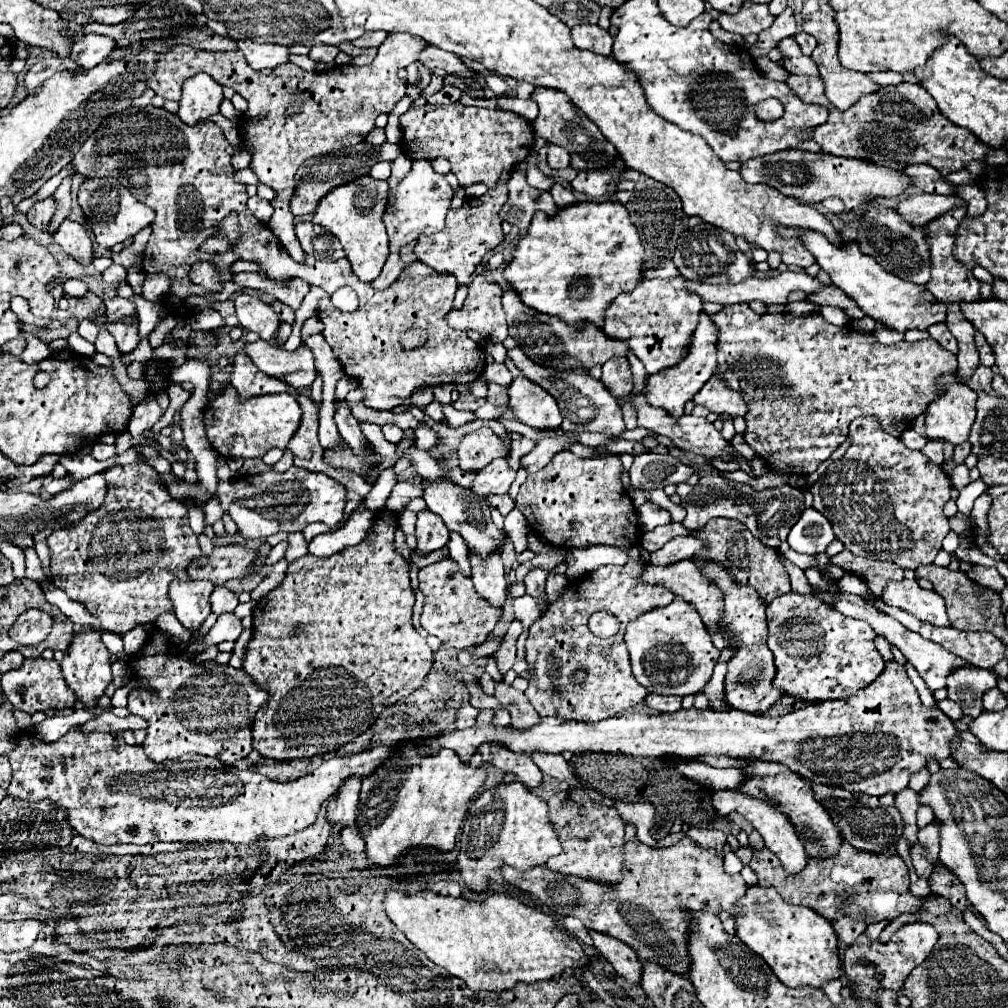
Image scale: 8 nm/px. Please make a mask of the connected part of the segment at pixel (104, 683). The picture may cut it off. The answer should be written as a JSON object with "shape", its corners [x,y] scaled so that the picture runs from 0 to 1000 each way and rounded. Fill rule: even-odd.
{"shape":[[[84,623],[84,627],[74,629],[74,637],[66,643],[63,659],[61,659],[64,677],[74,687],[76,694],[82,698],[82,702],[96,702],[96,694],[104,688],[104,683],[110,679],[110,649],[100,637],[100,629],[96,625]]]}

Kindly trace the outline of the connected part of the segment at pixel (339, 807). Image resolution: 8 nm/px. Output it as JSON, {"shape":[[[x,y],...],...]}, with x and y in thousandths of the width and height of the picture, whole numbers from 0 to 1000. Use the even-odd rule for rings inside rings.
{"shape":[[[348,772],[348,776],[344,776],[344,780],[340,780],[340,784],[336,784],[336,788],[332,788],[332,792],[328,792],[328,796],[324,800],[326,819],[332,819],[332,817],[336,817],[336,821],[352,819],[356,784],[358,784],[356,772]]]}

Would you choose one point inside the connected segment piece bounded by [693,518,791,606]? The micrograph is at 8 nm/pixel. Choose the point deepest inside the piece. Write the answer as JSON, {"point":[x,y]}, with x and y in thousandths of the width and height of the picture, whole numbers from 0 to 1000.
{"point":[721,538]}

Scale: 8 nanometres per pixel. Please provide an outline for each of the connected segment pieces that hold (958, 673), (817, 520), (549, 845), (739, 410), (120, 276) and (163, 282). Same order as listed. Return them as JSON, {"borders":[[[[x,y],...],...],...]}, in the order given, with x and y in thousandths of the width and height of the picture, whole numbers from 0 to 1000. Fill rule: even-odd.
{"borders":[[[[955,661],[945,665],[939,671],[939,687],[941,692],[955,698],[955,706],[963,712],[969,712],[975,706],[973,690],[977,685],[989,679],[989,671],[985,665],[971,665],[967,661]]],[[[807,504],[797,508],[797,514],[785,524],[781,538],[787,546],[799,550],[814,550],[828,536],[822,516]]],[[[513,776],[495,778],[487,784],[481,784],[469,796],[459,815],[451,863],[457,865],[461,879],[477,887],[485,883],[487,867],[495,865],[499,857],[513,863],[525,863],[531,859],[541,859],[547,849],[555,847],[557,839],[551,831],[551,825],[547,823],[543,804],[545,802],[541,794]]],[[[707,373],[689,391],[688,399],[699,403],[703,409],[709,409],[713,413],[721,413],[725,417],[741,411],[741,403],[737,399],[737,395],[733,395],[733,391],[729,391],[727,387],[721,387],[721,383],[717,383],[717,379],[713,379],[711,373]]],[[[112,262],[110,266],[106,266],[104,270],[102,270],[102,278],[104,280],[108,280],[108,282],[112,282],[112,284],[116,284],[120,278],[124,278],[126,276],[126,268],[122,266],[122,264],[118,264],[118,262]]],[[[154,272],[150,278],[146,276],[142,282],[142,294],[150,300],[158,300],[158,296],[168,288],[168,276],[164,272]]]]}

